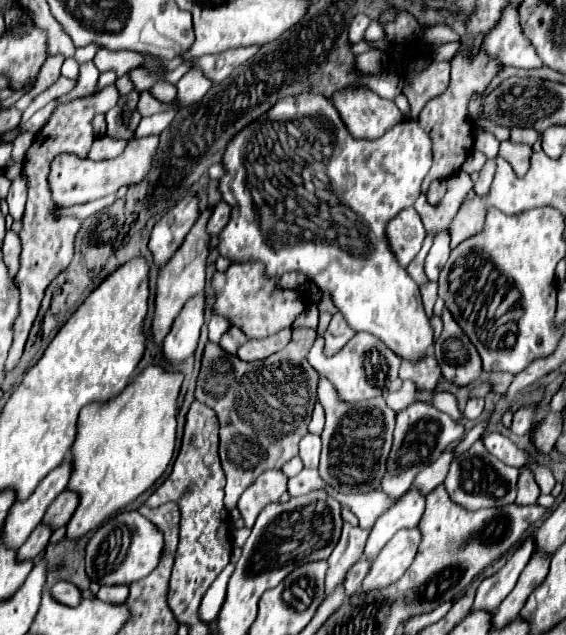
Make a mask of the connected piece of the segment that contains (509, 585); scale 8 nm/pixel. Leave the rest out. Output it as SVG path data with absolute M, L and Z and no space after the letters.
M528 537L512 553L512 557L506 561L506 565L498 573L494 573L492 577L486 577L480 583L480 587L476 591L476 599L474 599L472 611L494 613L498 609L498 605L504 601L504 597L514 589L514 585L518 581L518 575L528 565L532 553L534 553L534 539Z

